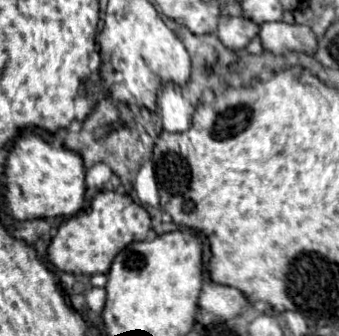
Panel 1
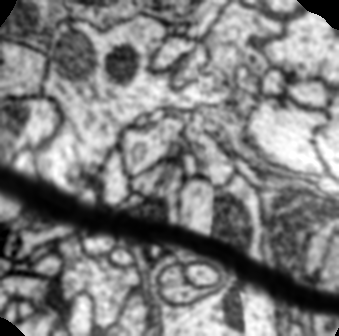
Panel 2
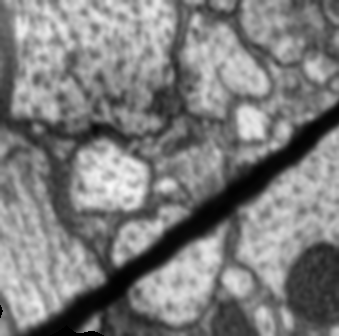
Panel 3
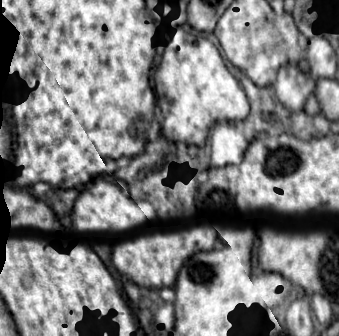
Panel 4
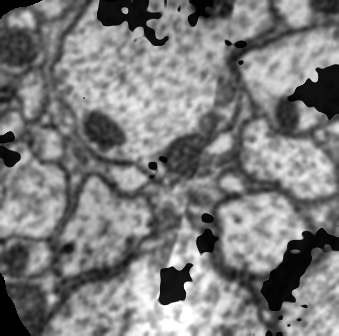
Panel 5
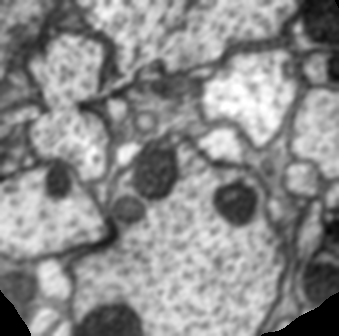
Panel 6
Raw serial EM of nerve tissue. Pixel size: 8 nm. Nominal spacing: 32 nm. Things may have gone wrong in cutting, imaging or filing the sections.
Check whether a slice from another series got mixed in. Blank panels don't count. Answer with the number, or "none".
2

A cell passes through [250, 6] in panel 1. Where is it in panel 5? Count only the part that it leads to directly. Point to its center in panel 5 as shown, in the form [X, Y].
[12, 124]

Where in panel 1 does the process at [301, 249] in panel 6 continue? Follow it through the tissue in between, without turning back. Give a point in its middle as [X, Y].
[277, 37]

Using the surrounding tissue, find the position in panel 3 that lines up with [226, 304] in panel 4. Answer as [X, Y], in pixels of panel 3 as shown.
[182, 262]

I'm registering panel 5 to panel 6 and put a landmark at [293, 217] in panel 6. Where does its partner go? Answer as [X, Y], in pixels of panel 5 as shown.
[49, 105]

